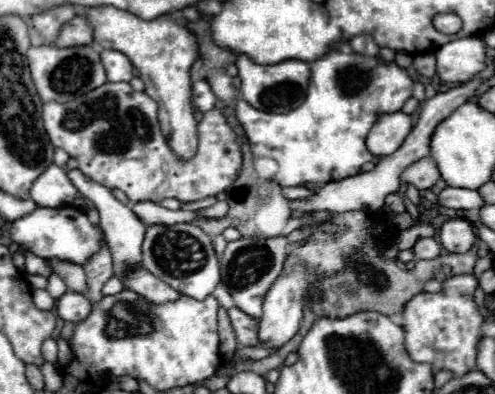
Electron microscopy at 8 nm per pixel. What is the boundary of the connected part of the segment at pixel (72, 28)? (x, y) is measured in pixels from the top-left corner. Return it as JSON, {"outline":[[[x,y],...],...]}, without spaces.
{"outline":[[[74,16],[72,20],[68,20],[60,28],[60,34],[56,36],[56,42],[54,42],[54,46],[60,46],[60,48],[84,46],[84,44],[92,44],[92,30],[82,16]]]}

